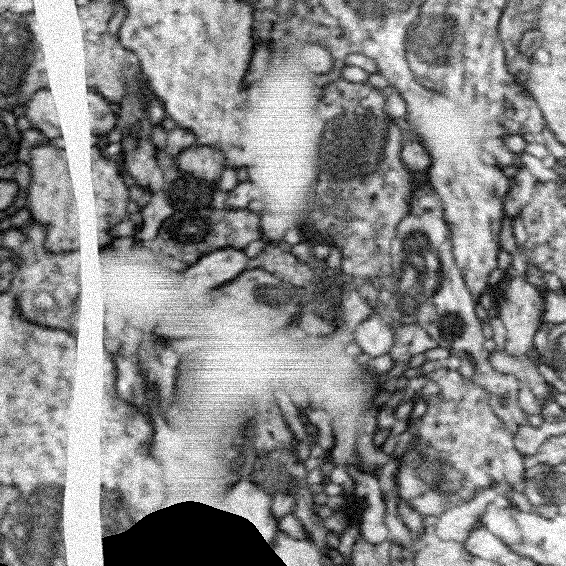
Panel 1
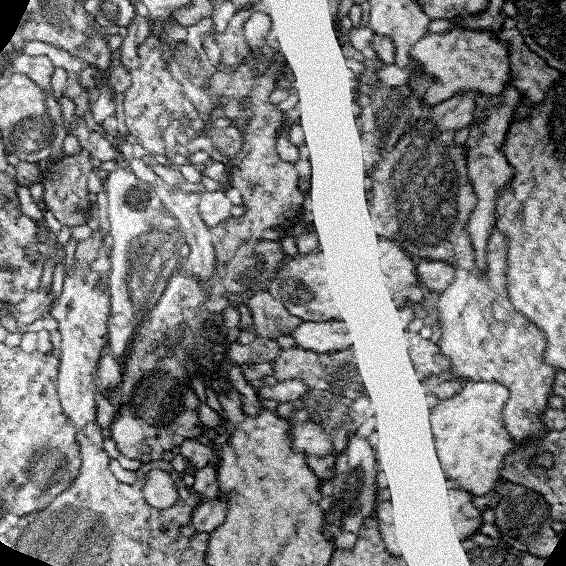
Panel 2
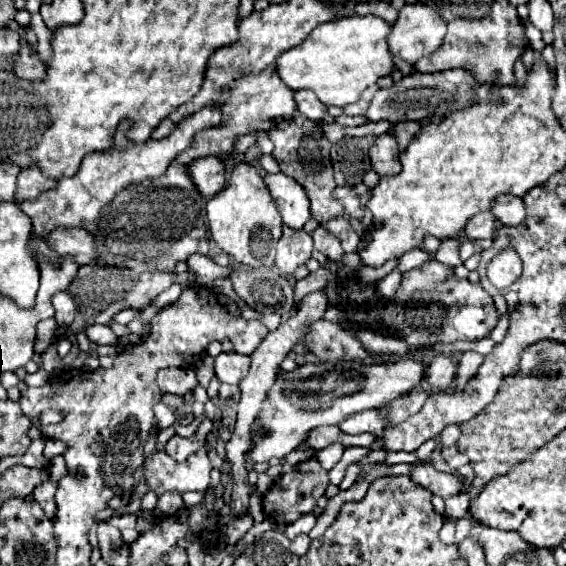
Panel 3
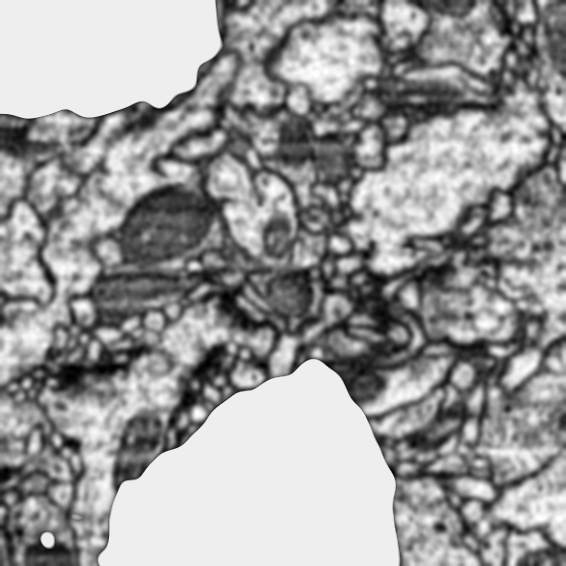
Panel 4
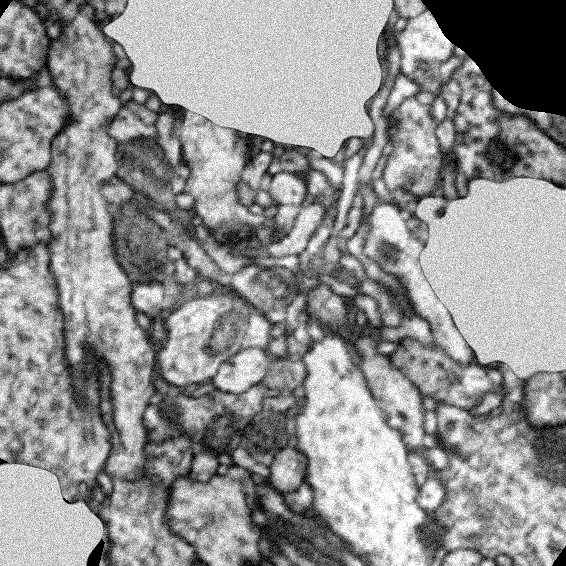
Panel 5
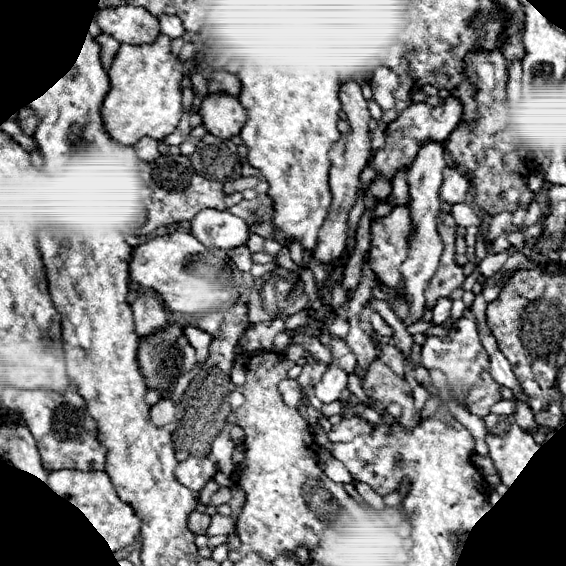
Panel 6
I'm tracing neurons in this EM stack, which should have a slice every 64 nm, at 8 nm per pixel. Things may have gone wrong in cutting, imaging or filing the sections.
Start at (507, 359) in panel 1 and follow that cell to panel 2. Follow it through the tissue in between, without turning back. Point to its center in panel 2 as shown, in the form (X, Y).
(97, 146)

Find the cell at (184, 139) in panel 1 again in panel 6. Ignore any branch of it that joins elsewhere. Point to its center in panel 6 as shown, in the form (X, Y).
(223, 79)

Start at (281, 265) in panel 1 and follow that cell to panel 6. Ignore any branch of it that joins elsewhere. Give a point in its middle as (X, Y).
(241, 255)

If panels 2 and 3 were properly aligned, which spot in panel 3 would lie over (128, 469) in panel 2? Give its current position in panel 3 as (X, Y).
(504, 302)

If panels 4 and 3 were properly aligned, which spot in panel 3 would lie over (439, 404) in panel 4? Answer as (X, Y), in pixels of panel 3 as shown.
(421, 401)

